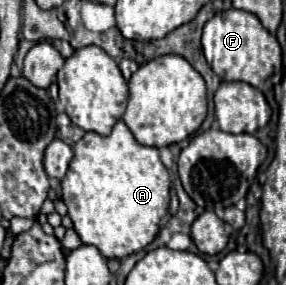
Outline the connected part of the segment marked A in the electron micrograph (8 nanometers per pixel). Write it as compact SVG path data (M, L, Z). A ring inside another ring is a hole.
M118 120L108 136L86 132L74 146L74 158L62 178L62 200L68 206L68 216L74 222L74 230L84 244L94 244L104 258L126 258L144 246L148 246L158 230L170 204L170 174L160 160L158 148L138 144L130 128Z

